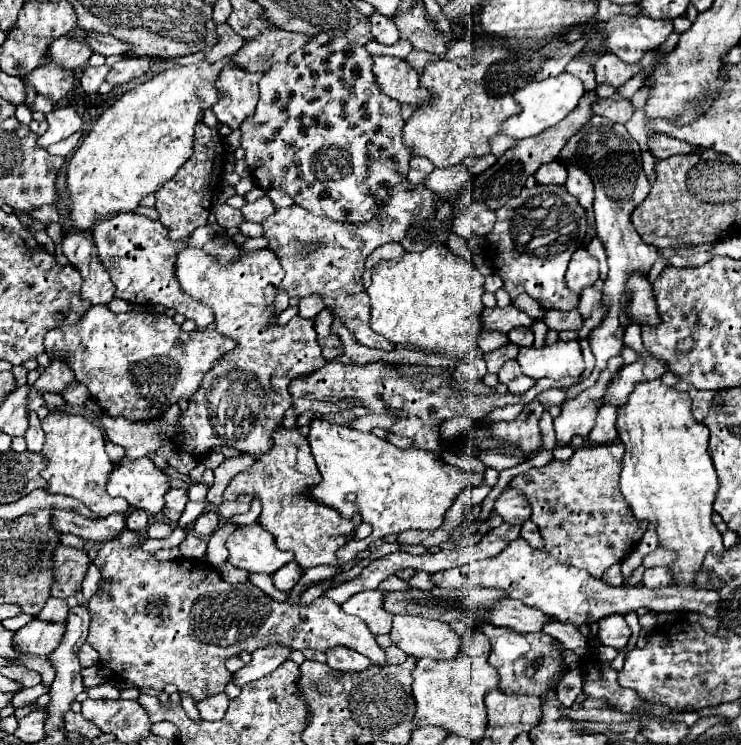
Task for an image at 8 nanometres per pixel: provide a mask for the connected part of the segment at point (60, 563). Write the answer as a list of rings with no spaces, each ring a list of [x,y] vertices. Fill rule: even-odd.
[[[60,544],[54,554],[54,570],[56,582],[52,586],[52,596],[68,598],[82,590],[82,582],[90,568],[92,560],[86,552]]]

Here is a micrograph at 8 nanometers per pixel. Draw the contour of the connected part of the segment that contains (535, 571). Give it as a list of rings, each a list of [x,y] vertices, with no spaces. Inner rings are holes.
[[[518,538],[510,542],[496,558],[480,560],[462,568],[452,568],[444,572],[436,572],[430,576],[432,582],[440,588],[462,588],[462,586],[490,586],[504,590],[510,598],[524,602],[526,606],[538,608],[548,616],[554,616],[560,622],[568,622],[574,626],[592,624],[608,614],[628,614],[636,612],[638,608],[648,608],[654,612],[672,612],[672,610],[688,610],[688,612],[702,612],[706,616],[714,616],[718,608],[720,596],[712,590],[696,590],[694,586],[668,586],[668,588],[644,588],[644,586],[610,586],[586,570],[564,566],[554,560],[544,550],[532,550],[528,542]]]

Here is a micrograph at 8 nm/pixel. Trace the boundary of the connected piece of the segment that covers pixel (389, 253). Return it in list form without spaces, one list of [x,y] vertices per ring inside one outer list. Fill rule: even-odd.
[[[396,242],[384,244],[384,246],[380,246],[374,254],[370,254],[370,256],[366,258],[366,264],[368,264],[370,270],[372,270],[372,266],[374,266],[376,262],[380,262],[380,260],[400,260],[402,254],[404,254],[404,248],[402,248],[400,244],[396,244]]]

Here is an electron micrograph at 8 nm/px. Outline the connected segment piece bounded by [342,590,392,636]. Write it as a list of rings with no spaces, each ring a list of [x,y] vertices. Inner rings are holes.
[[[364,590],[360,594],[354,594],[350,600],[346,600],[342,604],[342,610],[346,614],[360,616],[372,634],[376,634],[376,636],[388,634],[390,624],[392,624],[392,614],[388,614],[380,606],[380,598],[384,598],[384,594],[380,590]]]

